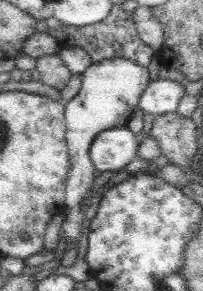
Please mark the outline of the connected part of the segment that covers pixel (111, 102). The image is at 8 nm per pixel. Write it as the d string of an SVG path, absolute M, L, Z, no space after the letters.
M115 58L112 61L94 63L83 73L81 90L66 103L66 134L69 155L72 161L67 192L65 195L66 221L62 225L65 243L76 245L84 221L84 210L88 207L88 191L94 183L96 167L91 159L90 149L98 133L108 129L125 128L130 117L138 109L142 95L150 83L150 71L147 66L138 64L128 58Z

